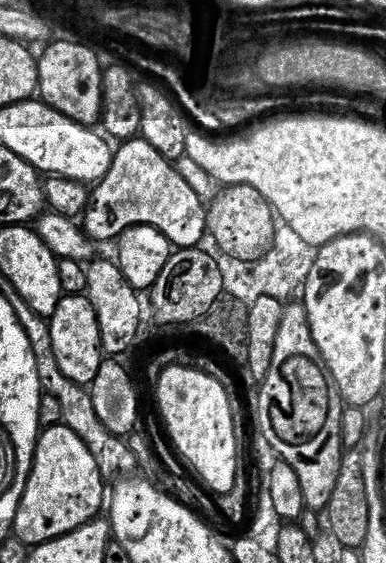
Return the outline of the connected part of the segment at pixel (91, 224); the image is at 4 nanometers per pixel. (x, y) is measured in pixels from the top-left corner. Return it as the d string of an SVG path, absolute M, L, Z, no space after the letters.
M135 137L127 139L114 151L114 160L108 173L93 188L84 212L84 231L89 238L91 235L94 239L117 240L134 227L151 227L164 233L175 248L197 248L202 243L201 239L207 238L206 212L203 196L192 191L192 187L177 173L175 164L158 153L144 138Z

